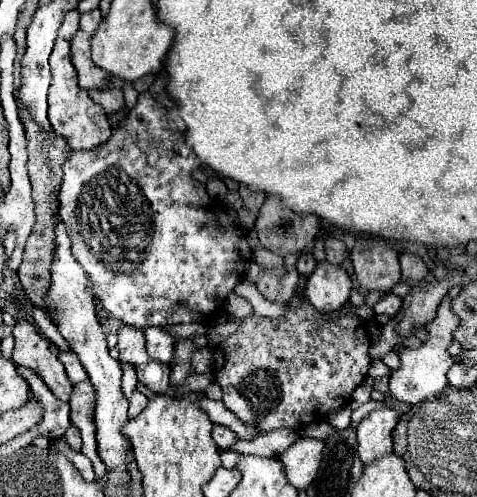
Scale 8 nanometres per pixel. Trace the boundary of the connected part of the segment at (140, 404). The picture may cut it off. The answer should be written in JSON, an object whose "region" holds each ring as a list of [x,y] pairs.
{"region":[[[134,392],[132,398],[130,398],[130,410],[128,410],[128,416],[130,418],[136,418],[144,408],[148,406],[148,398],[140,392]]]}

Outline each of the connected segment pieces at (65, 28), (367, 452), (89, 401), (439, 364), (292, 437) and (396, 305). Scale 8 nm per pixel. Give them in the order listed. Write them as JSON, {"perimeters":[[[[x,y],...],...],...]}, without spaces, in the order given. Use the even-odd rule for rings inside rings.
{"perimeters":[[[[76,8],[62,16],[62,24],[58,28],[58,38],[56,38],[54,50],[50,54],[52,82],[50,82],[50,90],[48,90],[48,120],[52,124],[52,130],[58,136],[62,136],[72,150],[96,150],[110,138],[110,124],[106,120],[106,114],[102,112],[102,108],[98,108],[98,104],[94,104],[88,98],[88,90],[78,88],[78,76],[70,62],[70,40],[78,30],[78,18],[80,18],[80,12]]],[[[384,406],[370,412],[356,428],[358,456],[362,464],[370,464],[386,454],[392,454],[392,430],[398,424],[400,414],[394,406]]],[[[90,380],[76,384],[70,396],[70,422],[80,430],[82,436],[82,454],[88,454],[92,460],[96,478],[104,480],[106,466],[102,464],[96,452],[96,426],[94,426],[94,406],[96,406],[96,390]]],[[[444,298],[442,304],[438,306],[436,318],[426,326],[426,332],[428,332],[426,342],[424,342],[420,348],[416,348],[416,350],[406,348],[406,350],[400,354],[402,366],[390,374],[388,394],[390,394],[396,402],[418,404],[418,402],[422,402],[422,400],[426,400],[426,398],[430,398],[430,396],[442,392],[442,390],[448,386],[446,374],[448,374],[450,366],[454,364],[454,362],[452,362],[452,356],[448,354],[448,346],[450,346],[450,342],[454,340],[454,338],[452,338],[454,328],[458,328],[458,316],[450,310],[450,298]]],[[[274,430],[268,434],[256,436],[256,440],[238,440],[232,450],[240,454],[254,454],[266,458],[278,458],[290,444],[298,440],[298,432],[294,430]]],[[[386,294],[382,300],[376,302],[374,312],[376,312],[376,314],[386,314],[386,316],[394,318],[394,316],[398,314],[400,306],[402,306],[402,298],[400,298],[400,296],[396,296],[396,294]]]]}

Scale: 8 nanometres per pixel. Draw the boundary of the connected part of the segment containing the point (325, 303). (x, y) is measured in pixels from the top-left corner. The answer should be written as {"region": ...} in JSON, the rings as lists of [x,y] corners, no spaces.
{"region":[[[322,262],[308,276],[304,298],[318,312],[334,312],[348,302],[350,290],[352,290],[352,280],[346,274],[346,270],[330,262]]]}

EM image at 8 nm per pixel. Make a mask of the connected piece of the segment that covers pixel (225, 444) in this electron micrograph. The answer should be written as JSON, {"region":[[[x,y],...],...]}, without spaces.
{"region":[[[222,426],[212,428],[212,438],[214,438],[214,442],[218,444],[220,450],[226,450],[236,442],[236,434],[230,432],[230,428],[222,428]]]}

